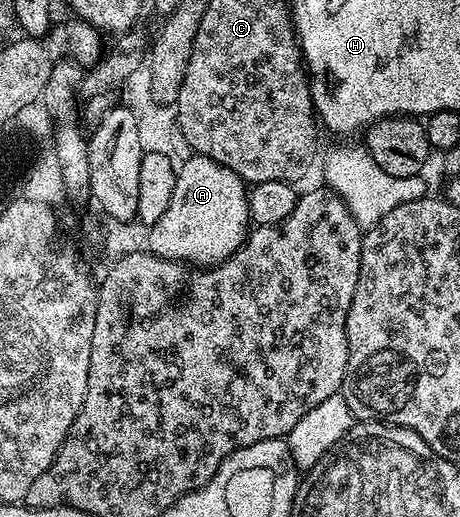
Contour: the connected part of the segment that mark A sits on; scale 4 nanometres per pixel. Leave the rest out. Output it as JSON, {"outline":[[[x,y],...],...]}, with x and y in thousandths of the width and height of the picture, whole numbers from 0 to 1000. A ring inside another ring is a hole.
{"outline":[[[417,296],[387,317],[376,381],[367,381],[367,404],[359,404],[359,414],[326,433],[322,447],[328,449],[320,455],[317,476],[330,493],[367,501],[374,509],[417,509],[413,515],[424,520],[448,520],[489,507],[535,466],[548,437],[539,375],[539,356],[515,335],[507,335],[507,327],[489,327],[489,319],[454,304]]]}

